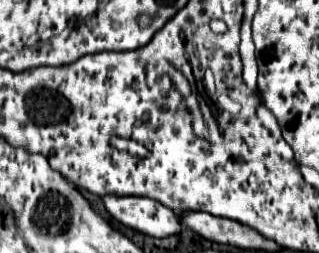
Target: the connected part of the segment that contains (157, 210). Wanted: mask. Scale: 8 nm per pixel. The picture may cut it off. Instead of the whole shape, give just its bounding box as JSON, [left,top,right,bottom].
[104,195,180,237]

